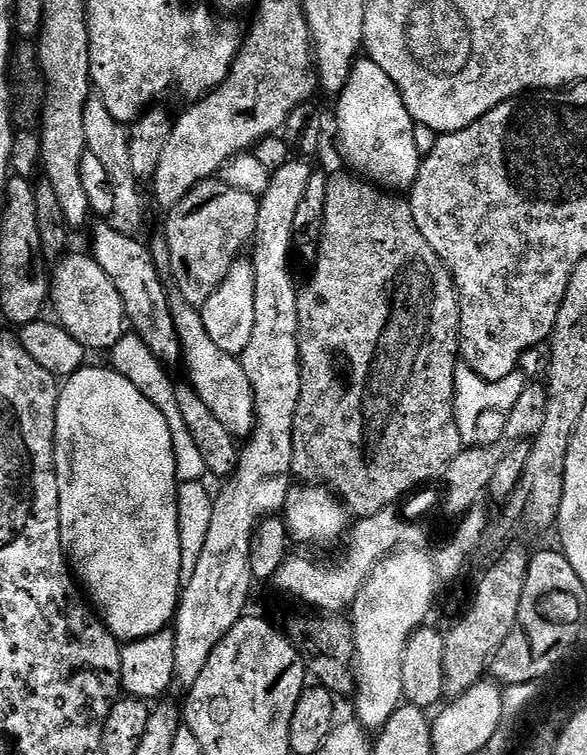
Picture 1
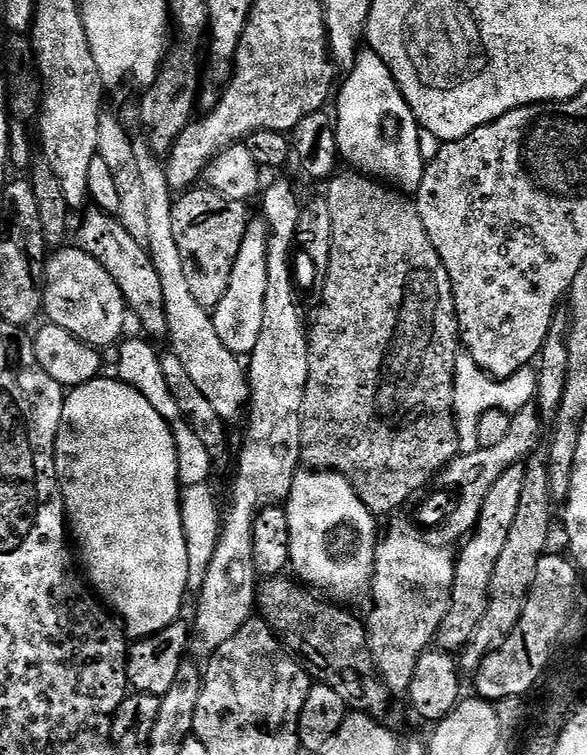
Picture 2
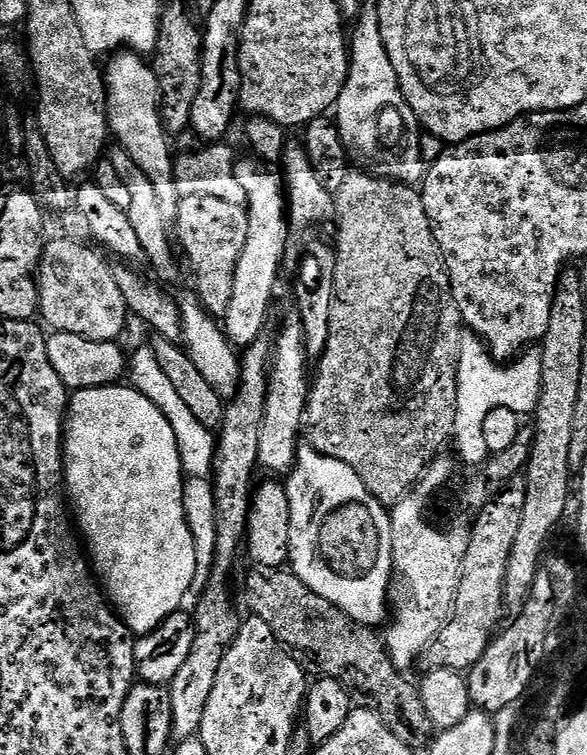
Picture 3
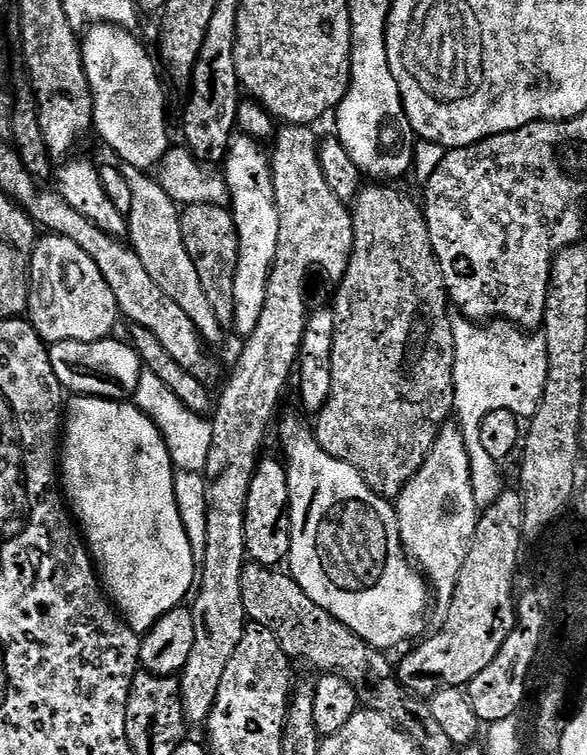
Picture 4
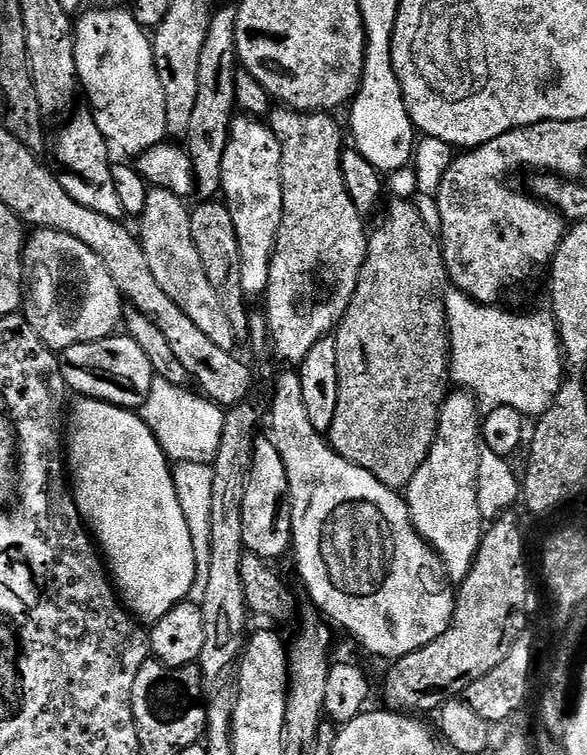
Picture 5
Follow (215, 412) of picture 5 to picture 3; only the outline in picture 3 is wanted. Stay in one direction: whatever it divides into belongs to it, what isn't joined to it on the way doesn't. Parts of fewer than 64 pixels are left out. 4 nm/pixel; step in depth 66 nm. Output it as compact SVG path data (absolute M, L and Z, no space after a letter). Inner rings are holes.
M151 346L138 349L133 356L131 353L126 364L126 376L127 379L132 379L129 380L131 387L137 388L143 396L150 398L150 402L154 402L154 406L158 406L158 410L162 410L166 422L170 422L170 430L174 430L174 438L178 442L178 454L184 467L185 477L211 477L212 464L216 461L216 436L211 429L202 426L194 418L194 414L190 414L186 402L182 402L178 390L174 390L170 378L166 378L166 374L162 374L162 366L158 366Z

